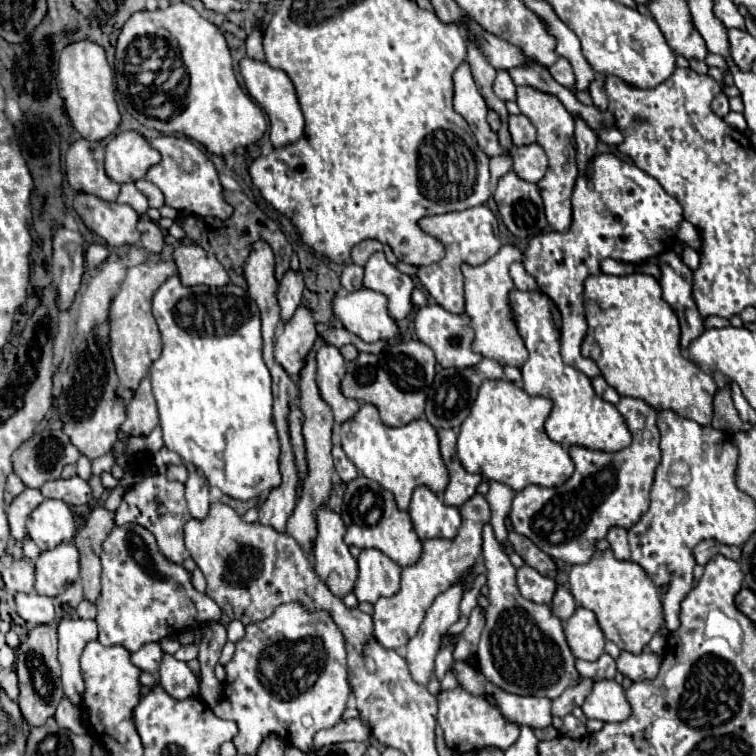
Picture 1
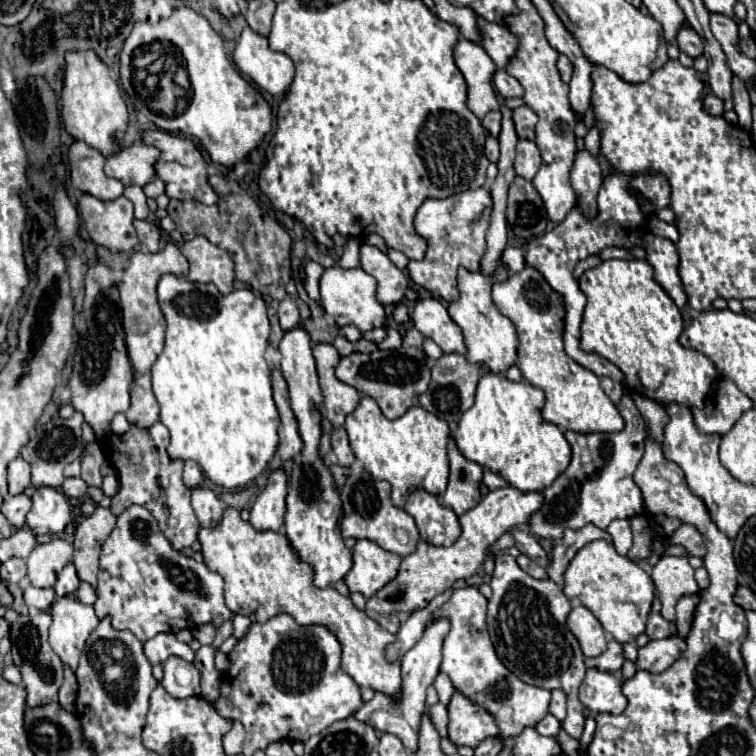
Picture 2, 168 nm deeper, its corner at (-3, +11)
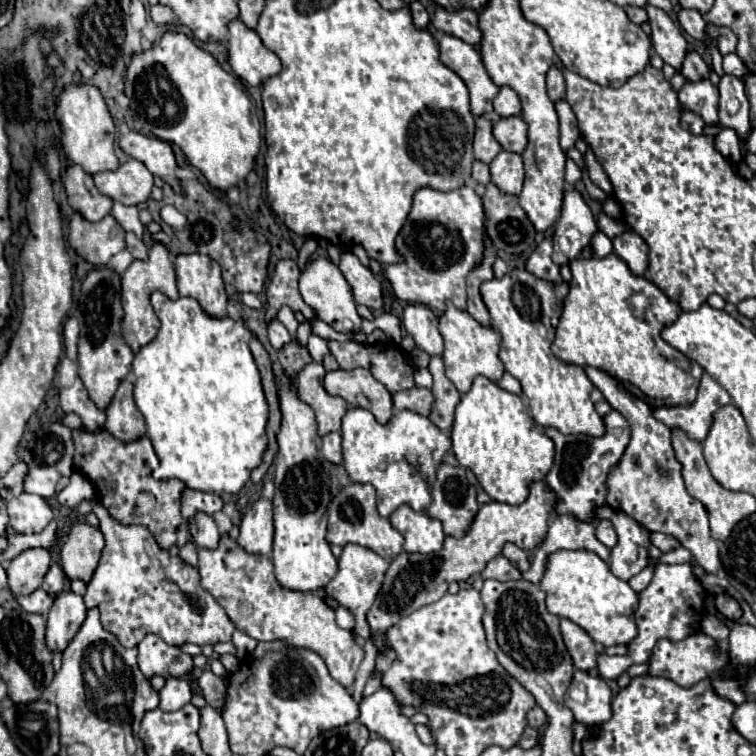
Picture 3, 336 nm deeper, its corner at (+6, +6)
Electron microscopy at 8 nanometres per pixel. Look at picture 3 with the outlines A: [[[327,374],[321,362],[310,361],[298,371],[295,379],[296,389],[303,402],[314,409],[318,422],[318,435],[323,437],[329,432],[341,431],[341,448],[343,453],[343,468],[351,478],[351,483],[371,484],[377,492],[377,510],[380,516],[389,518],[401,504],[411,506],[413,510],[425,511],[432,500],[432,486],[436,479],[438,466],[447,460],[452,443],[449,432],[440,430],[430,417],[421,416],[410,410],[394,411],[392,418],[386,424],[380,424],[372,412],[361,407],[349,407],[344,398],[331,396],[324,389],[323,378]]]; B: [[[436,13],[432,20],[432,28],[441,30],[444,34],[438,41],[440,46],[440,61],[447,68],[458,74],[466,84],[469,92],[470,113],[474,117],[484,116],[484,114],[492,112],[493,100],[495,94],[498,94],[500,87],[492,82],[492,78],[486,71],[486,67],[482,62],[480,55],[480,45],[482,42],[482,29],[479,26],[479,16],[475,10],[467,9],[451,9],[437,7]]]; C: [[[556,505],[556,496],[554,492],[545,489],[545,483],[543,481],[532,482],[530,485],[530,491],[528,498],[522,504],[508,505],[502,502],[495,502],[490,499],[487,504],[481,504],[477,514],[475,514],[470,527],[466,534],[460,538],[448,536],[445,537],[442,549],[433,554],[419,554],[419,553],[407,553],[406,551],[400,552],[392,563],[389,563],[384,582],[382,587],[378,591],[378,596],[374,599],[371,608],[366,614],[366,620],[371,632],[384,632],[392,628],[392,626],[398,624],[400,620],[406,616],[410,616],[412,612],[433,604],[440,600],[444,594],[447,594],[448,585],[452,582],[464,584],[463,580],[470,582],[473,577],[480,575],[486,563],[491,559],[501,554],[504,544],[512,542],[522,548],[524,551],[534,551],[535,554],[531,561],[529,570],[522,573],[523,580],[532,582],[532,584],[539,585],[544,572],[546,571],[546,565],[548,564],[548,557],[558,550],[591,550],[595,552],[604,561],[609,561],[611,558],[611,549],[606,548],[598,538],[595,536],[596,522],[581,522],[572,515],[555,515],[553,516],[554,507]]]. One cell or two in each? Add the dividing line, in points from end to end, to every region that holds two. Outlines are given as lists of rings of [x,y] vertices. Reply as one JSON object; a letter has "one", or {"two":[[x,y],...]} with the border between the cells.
{"A":{"two":[[349,407],[341,419],[341,430]]},"B":{"two":[[444,33],[459,37],[478,51]]},"C":{"two":[[552,515],[548,519],[548,526],[543,539],[534,550]]}}

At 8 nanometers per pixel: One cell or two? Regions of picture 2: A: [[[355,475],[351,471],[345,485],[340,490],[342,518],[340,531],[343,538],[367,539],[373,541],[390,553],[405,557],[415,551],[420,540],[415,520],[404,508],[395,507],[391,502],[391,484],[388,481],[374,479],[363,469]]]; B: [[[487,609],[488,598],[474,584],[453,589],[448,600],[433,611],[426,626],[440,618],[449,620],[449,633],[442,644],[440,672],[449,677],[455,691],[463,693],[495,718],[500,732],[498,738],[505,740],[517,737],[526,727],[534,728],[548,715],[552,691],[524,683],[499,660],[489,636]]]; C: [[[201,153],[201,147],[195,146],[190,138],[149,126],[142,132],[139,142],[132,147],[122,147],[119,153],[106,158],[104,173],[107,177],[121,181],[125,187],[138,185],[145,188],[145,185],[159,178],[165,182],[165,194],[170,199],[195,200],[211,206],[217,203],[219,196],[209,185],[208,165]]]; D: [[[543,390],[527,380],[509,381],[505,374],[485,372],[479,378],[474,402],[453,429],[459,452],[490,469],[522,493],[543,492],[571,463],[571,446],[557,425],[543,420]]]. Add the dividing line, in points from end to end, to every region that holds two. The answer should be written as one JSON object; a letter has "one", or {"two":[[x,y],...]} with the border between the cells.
{"A":"one","B":"one","C":{"two":[[140,140],[159,150],[158,159],[154,165],[157,177]]},"D":"one"}

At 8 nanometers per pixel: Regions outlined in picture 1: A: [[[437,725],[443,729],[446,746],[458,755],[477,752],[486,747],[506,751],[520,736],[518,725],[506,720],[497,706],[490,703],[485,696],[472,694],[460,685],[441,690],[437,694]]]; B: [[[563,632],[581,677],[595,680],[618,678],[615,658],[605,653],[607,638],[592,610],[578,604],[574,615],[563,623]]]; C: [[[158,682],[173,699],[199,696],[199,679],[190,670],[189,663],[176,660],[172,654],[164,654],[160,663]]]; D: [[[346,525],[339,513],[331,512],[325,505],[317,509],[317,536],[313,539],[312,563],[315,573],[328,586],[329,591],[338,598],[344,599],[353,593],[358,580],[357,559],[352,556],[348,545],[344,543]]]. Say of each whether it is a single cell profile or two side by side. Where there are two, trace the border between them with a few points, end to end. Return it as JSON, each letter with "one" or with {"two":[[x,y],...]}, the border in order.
{"A":"one","B":{"two":[[605,653],[591,661],[581,658],[575,659]]},"C":"one","D":"one"}

